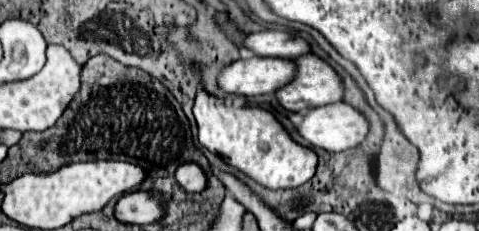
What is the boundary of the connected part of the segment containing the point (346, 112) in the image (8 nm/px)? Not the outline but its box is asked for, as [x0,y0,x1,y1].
[297,101,369,151]

